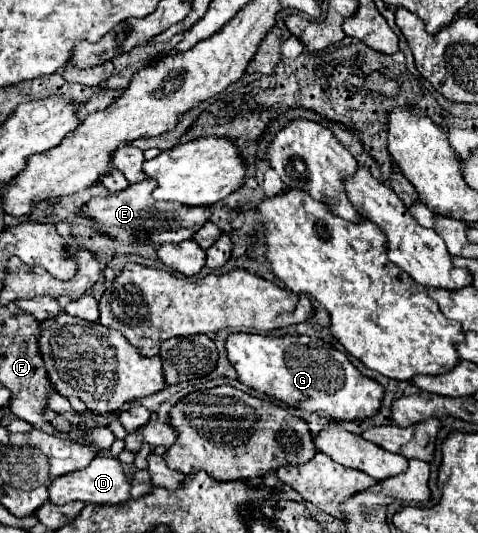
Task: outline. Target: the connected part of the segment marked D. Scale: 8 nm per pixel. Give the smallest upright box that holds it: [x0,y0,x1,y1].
[48,456,130,504]

